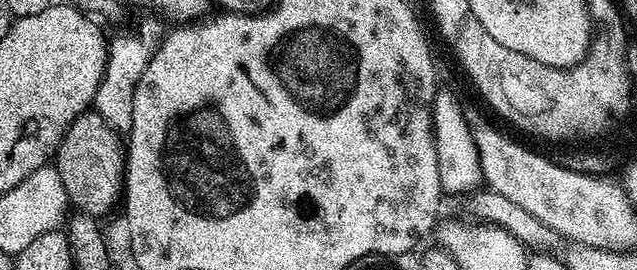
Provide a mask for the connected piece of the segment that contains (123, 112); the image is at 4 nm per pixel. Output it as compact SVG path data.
M143 16L147 17L140 19L136 29L110 38L107 47L107 62L93 102L94 112L99 113L101 119L105 119L105 123L109 123L109 127L120 135L130 134L135 95L139 92L139 80L141 75L145 75L145 67L149 67L153 55L165 36L164 22L158 16Z

